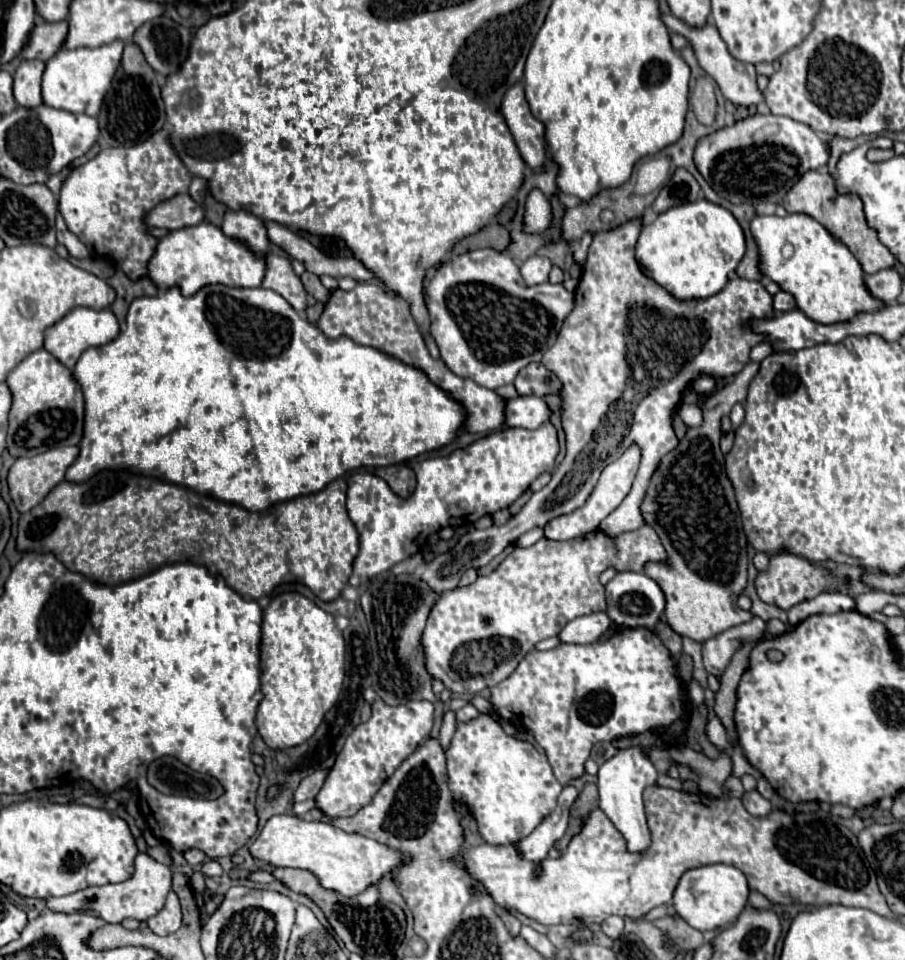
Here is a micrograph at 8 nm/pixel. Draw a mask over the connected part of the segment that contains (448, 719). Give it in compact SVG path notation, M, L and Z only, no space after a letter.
M450 710L450 712L444 714L444 724L442 724L442 730L440 730L440 744L442 744L444 750L450 748L454 730L456 730L456 724L454 724L454 712Z

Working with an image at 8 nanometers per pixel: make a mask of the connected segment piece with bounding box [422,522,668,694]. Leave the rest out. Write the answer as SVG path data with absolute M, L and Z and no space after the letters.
M646 522L638 530L618 536L596 530L568 542L542 538L530 548L514 548L490 576L442 594L422 636L426 668L458 694L476 694L484 686L496 686L516 670L540 640L556 636L578 616L606 610L598 582L606 568L642 572L648 562L668 564L668 554Z

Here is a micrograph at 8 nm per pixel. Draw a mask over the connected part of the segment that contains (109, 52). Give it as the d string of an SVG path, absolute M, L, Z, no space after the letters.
M116 40L96 48L62 48L50 62L46 62L46 72L42 78L42 98L50 108L60 108L68 112L86 112L90 116L98 116L102 108L102 98L110 90L110 82L114 80L114 70L122 64L124 42Z

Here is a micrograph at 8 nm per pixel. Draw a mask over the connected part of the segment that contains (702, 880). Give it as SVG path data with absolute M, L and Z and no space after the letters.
M712 864L688 870L674 892L672 906L674 910L696 930L708 932L708 930L720 930L726 926L732 926L742 910L748 904L750 888L746 884L746 876L736 868L728 864Z

